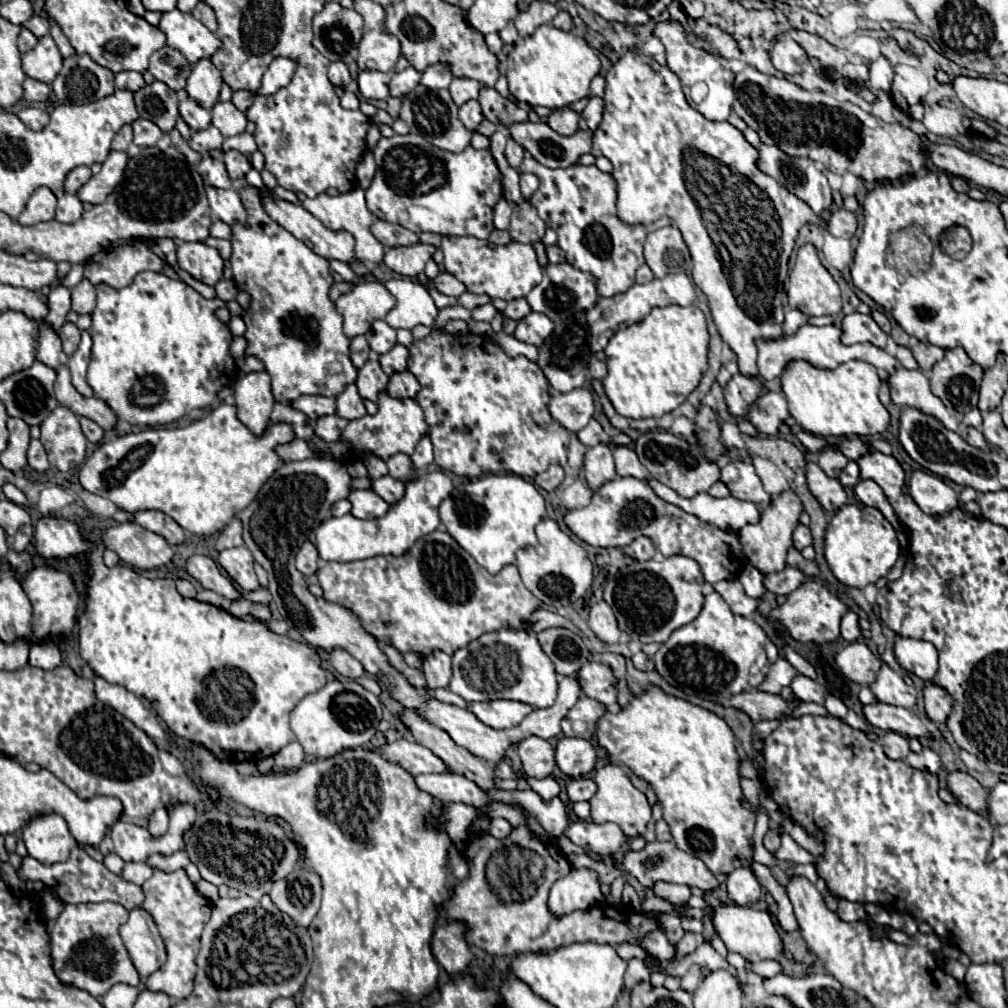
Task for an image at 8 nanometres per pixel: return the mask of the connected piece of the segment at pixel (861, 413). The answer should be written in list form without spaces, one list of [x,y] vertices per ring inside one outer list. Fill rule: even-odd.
[[[793,361],[781,375],[783,393],[789,403],[789,413],[809,433],[821,437],[871,437],[883,433],[889,425],[889,411],[881,405],[877,393],[881,379],[877,369],[865,361],[849,361],[833,371],[817,369],[807,361]]]

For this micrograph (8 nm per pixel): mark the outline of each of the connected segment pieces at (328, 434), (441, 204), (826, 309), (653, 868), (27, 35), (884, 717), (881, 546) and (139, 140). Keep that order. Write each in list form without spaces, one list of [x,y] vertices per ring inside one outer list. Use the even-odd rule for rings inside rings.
[[[323,415],[315,423],[315,435],[319,435],[325,443],[333,443],[333,441],[337,441],[341,437],[347,423],[349,421],[339,417],[339,415]]]
[[[393,135],[389,139],[381,137],[373,149],[377,173],[373,183],[365,191],[367,209],[381,221],[389,221],[411,229],[415,233],[431,231],[437,235],[471,235],[477,239],[487,239],[493,227],[493,207],[501,199],[501,173],[489,149],[473,149],[471,145],[461,153],[449,153],[435,149],[429,141],[419,135]]]
[[[803,245],[797,253],[797,261],[789,275],[789,286],[786,290],[789,307],[799,309],[807,315],[839,315],[841,313],[841,293],[837,281],[831,273],[821,265],[817,249],[813,245]]]
[[[655,841],[655,843],[647,843],[643,851],[627,851],[621,861],[621,867],[623,871],[639,879],[643,887],[653,887],[657,879],[701,879],[701,885],[719,885],[715,875],[707,869],[703,861],[699,861],[697,857],[691,857],[689,853],[683,853],[673,841],[669,843]]]
[[[21,29],[21,35],[19,35],[19,51],[21,53],[27,53],[29,49],[33,49],[35,47],[35,43],[37,43],[37,37],[29,31],[29,29]]]
[[[875,701],[871,705],[863,705],[863,715],[871,727],[877,727],[881,731],[895,731],[917,739],[929,737],[928,718],[913,710],[891,707],[887,703]]]
[[[863,503],[839,507],[827,525],[823,541],[825,541],[823,547],[825,559],[831,573],[839,583],[847,587],[863,589],[865,585],[875,583],[879,577],[885,577],[893,569],[899,557],[899,543],[895,529],[883,517],[883,513],[879,513],[879,509],[867,507]]]
[[[137,119],[137,121],[133,121],[133,137],[135,137],[133,139],[135,145],[139,145],[139,147],[153,147],[163,137],[163,131],[153,121]]]

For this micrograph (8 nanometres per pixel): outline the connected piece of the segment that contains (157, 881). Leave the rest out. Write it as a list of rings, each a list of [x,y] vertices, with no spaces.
[[[153,869],[151,879],[147,879],[141,885],[145,893],[143,909],[151,913],[161,939],[167,947],[167,961],[161,965],[155,973],[147,979],[147,989],[151,991],[163,991],[173,999],[185,999],[193,991],[193,977],[197,971],[195,957],[199,951],[199,937],[209,921],[211,903],[195,889],[195,885],[189,881],[187,873],[183,869],[177,869],[173,873],[165,873],[161,869]]]

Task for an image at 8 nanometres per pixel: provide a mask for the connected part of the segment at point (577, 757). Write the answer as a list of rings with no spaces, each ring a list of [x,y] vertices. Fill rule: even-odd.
[[[561,737],[555,747],[555,763],[569,777],[587,775],[595,767],[595,747],[587,739]]]

